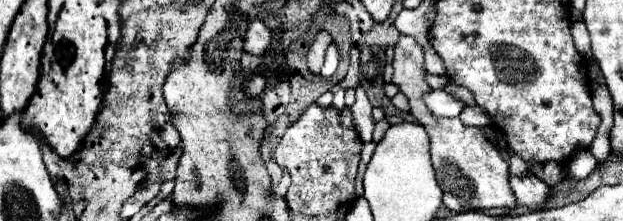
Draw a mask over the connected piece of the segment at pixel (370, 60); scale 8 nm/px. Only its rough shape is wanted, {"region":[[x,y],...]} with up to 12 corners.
{"region":[[368,47],[360,59],[360,85],[372,107],[404,121],[416,121],[384,93],[382,47]]}

